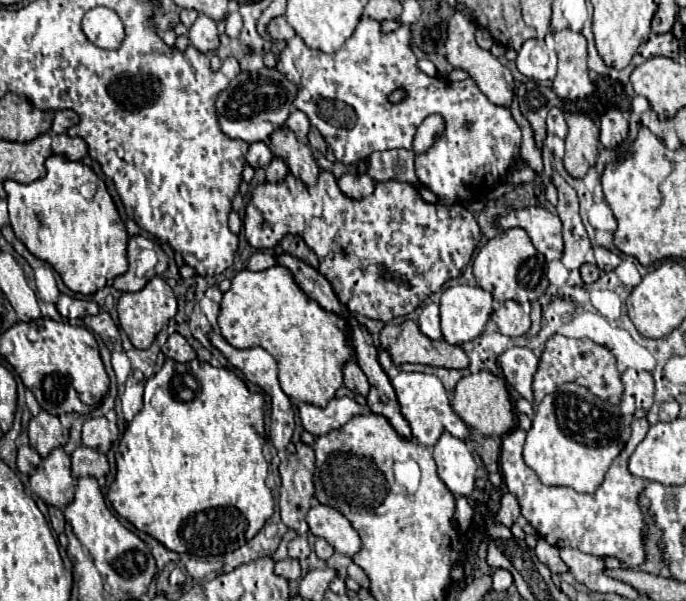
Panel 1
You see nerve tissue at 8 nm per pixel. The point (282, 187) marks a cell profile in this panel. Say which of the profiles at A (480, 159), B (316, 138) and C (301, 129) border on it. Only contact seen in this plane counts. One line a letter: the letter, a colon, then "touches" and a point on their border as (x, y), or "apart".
A: touches (451, 204)
B: apart
C: apart

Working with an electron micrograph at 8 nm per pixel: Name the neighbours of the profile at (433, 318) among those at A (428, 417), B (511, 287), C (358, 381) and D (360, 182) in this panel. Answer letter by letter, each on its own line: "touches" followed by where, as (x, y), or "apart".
A: apart
B: apart
C: apart
D: apart

